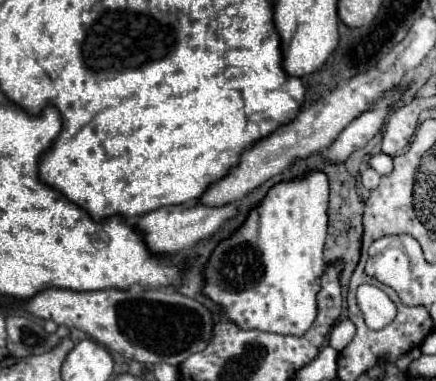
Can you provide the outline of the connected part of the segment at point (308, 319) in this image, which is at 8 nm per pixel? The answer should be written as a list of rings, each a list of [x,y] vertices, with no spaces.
[[[321,171],[309,173],[305,179],[295,179],[275,185],[265,199],[249,213],[241,229],[221,241],[205,267],[205,295],[219,303],[241,329],[259,329],[279,335],[301,337],[317,317],[317,293],[325,269],[323,245],[327,237],[327,207],[329,183]]]

